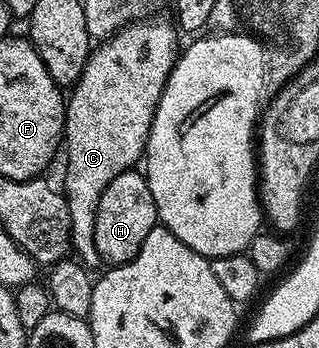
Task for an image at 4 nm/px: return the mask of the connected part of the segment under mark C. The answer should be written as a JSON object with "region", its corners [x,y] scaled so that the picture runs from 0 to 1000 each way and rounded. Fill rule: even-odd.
{"region":[[[464,49],[439,55],[426,63],[408,66],[401,78],[382,78],[345,112],[326,112],[288,144],[285,161],[273,170],[266,198],[254,210],[245,239],[235,241],[229,259],[219,264],[216,282],[204,296],[204,316],[210,325],[210,359],[204,368],[204,445],[210,434],[210,494],[197,503],[197,537],[191,557],[210,575],[210,598],[216,601],[216,635],[223,638],[223,721],[241,736],[251,756],[276,773],[298,773],[298,764],[313,764],[317,747],[304,727],[304,704],[298,701],[298,638],[304,635],[304,589],[317,555],[329,555],[329,543],[342,532],[342,520],[354,520],[354,509],[367,509],[379,497],[414,489],[426,477],[423,468],[451,454],[461,431],[461,397],[467,394],[467,371],[473,351],[486,333],[486,316],[498,299],[505,267],[524,241],[530,210],[549,193],[549,172],[555,167],[555,135],[549,147],[549,101],[555,103],[555,78],[533,52],[486,55],[489,49]]]}

